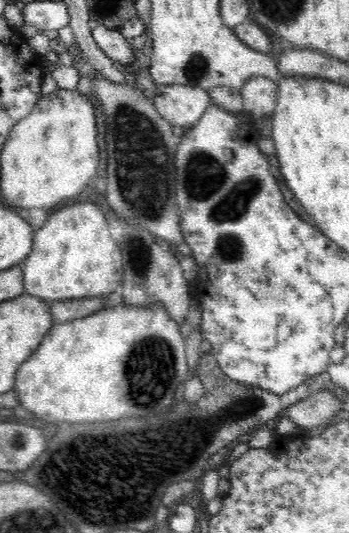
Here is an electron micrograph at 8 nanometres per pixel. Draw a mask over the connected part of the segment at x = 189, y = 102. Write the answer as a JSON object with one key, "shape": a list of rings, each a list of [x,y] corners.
{"shape":[[[178,83],[158,86],[155,107],[173,127],[193,127],[209,107],[210,93],[202,87]]]}

